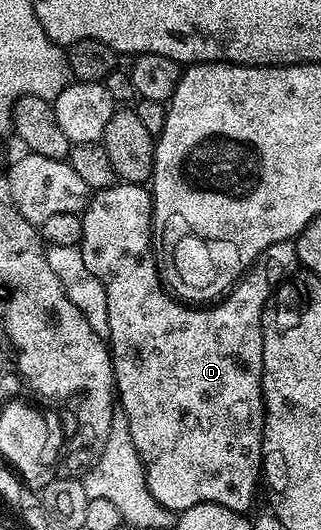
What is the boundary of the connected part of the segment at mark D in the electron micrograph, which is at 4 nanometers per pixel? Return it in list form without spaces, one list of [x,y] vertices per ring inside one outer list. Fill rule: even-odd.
[[[119,181],[113,186],[109,186],[107,190],[97,191],[91,197],[90,203],[86,205],[86,209],[82,211],[82,223],[84,224],[84,236],[82,237],[82,245],[80,247],[82,255],[84,256],[84,264],[88,268],[88,272],[92,272],[92,276],[96,276],[96,280],[100,280],[100,284],[104,284],[104,292],[108,296],[108,332],[110,333],[108,339],[108,345],[112,355],[112,361],[114,364],[114,385],[116,387],[116,397],[118,396],[120,403],[120,409],[124,412],[124,416],[128,420],[128,432],[132,436],[132,444],[136,448],[136,452],[140,456],[142,461],[143,472],[146,474],[146,484],[148,486],[148,492],[152,492],[152,496],[155,500],[166,510],[171,512],[181,512],[192,508],[196,504],[201,502],[211,502],[212,504],[220,504],[224,508],[228,508],[232,512],[237,514],[246,514],[249,511],[249,506],[254,502],[254,493],[257,492],[260,482],[260,471],[262,469],[262,429],[266,423],[266,404],[262,401],[262,323],[264,321],[264,311],[267,309],[266,301],[270,298],[270,293],[277,288],[278,285],[281,287],[283,283],[287,281],[286,277],[293,272],[294,269],[299,269],[300,263],[298,260],[298,253],[294,247],[293,241],[288,242],[277,242],[272,244],[268,248],[264,248],[264,252],[258,259],[250,266],[250,269],[238,279],[230,288],[229,294],[225,298],[213,303],[213,304],[183,304],[177,297],[169,298],[167,287],[164,285],[161,277],[158,264],[156,261],[156,250],[152,245],[152,239],[154,237],[154,209],[152,208],[152,200],[150,199],[150,191],[145,185],[137,182],[124,182]]]

